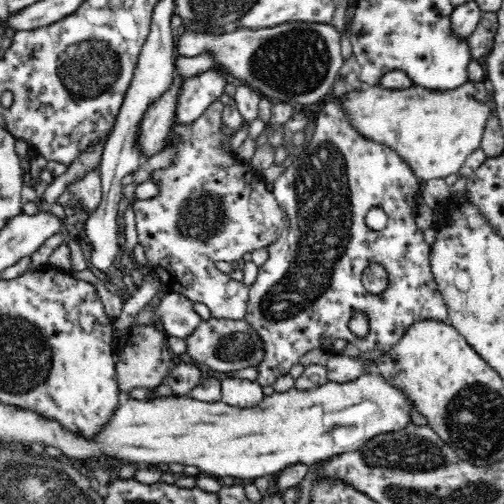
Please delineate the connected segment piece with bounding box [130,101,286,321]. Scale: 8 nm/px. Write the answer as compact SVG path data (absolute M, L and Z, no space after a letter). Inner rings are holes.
M220 101L213 102L190 126L173 127L182 141L175 146L177 157L174 165L166 170L153 172L160 192L156 198L134 200L130 205L136 215L138 240L144 246L147 260L152 263L156 275L160 277L165 292L179 292L193 302L206 304L214 318L242 321L247 313L249 287L243 282L230 280L227 274L214 267L214 262L230 263L240 260L248 252L252 253L273 244L284 234L286 215L262 179L262 174L248 164L238 161L235 155L220 149L220 144L228 138L222 133L224 107Z

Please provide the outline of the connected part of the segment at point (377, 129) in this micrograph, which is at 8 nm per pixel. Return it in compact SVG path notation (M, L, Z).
M486 80L472 82L466 81L454 90L430 91L424 87L412 85L407 89L390 90L380 84L366 86L361 90L354 89L335 98L340 109L344 111L350 125L366 139L372 139L398 153L416 179L426 182L432 179L444 179L450 174L457 174L462 168L467 156L480 148L486 118L495 108L493 99L490 99L491 89Z

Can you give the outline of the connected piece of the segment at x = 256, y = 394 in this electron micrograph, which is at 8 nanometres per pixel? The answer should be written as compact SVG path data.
M229 375L221 381L221 386L221 401L230 406L252 408L264 398L262 387L256 381L240 380Z

